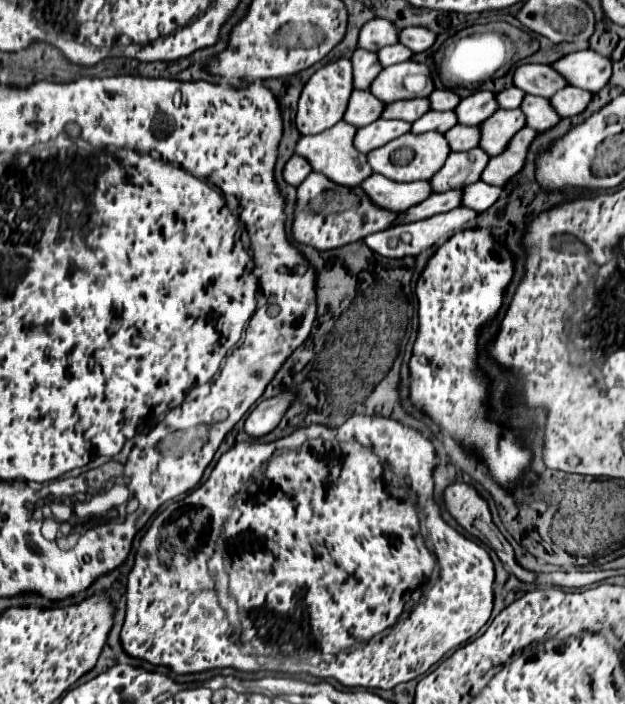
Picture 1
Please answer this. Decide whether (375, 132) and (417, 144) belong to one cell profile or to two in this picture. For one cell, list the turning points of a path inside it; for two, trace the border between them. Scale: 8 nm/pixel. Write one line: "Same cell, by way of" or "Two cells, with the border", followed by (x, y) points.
Two cells, with the border (367, 154), (411, 132)

